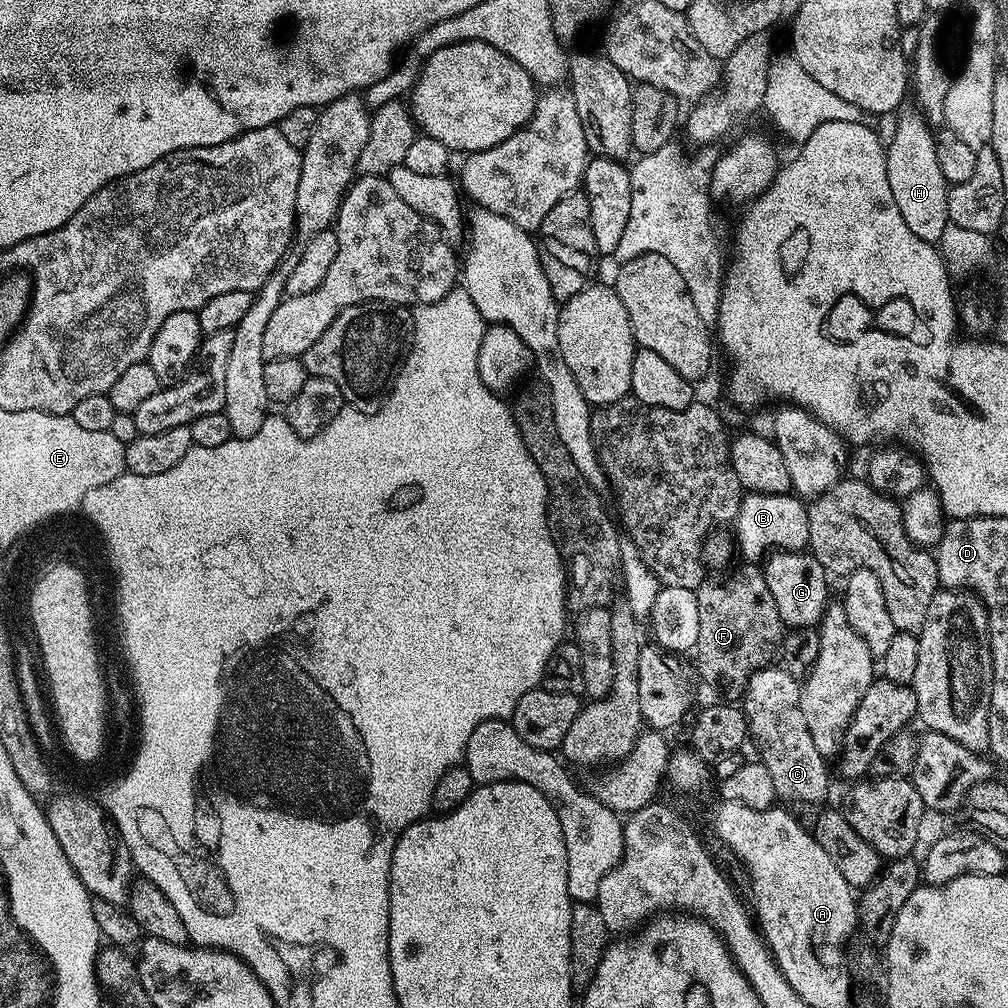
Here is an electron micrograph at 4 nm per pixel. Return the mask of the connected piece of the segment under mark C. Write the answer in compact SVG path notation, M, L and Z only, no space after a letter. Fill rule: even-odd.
M769 666L758 670L749 679L744 687L742 697L742 711L748 719L748 735L751 743L756 743L760 751L759 763L765 764L770 770L770 779L774 781L774 790L781 801L801 800L804 804L816 804L828 796L828 768L826 758L818 754L813 740L810 738L810 729L806 727L806 718L802 718L800 705L801 681L791 676L784 667Z

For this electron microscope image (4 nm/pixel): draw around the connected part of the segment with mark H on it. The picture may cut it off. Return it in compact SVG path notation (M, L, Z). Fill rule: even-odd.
M903 109L897 115L894 134L887 141L885 152L886 172L899 213L918 238L937 243L950 221L948 218L948 189L942 170L939 169L935 133L917 109Z

